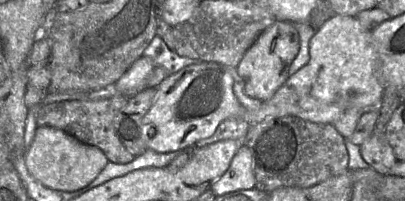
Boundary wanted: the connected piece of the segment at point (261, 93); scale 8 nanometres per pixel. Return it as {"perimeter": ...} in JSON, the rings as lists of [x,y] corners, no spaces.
{"perimeter":[[[274,21],[255,40],[240,60],[236,71],[244,81],[245,94],[262,102],[269,100],[288,79],[288,71],[300,49],[296,25]]]}

